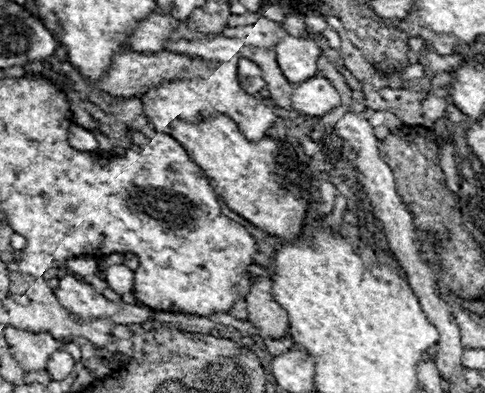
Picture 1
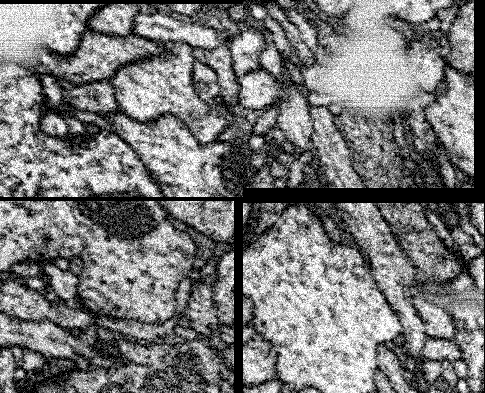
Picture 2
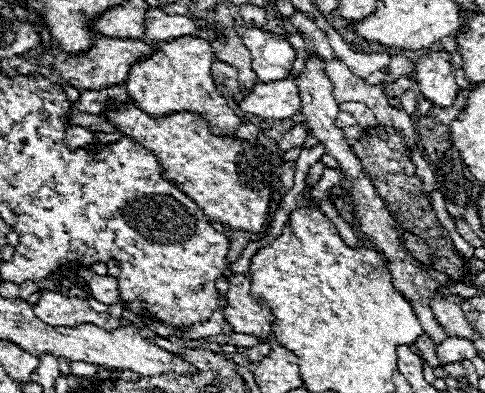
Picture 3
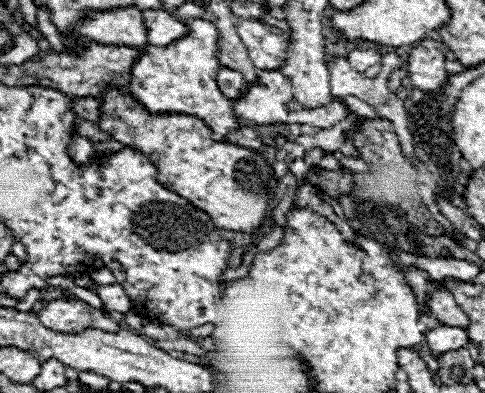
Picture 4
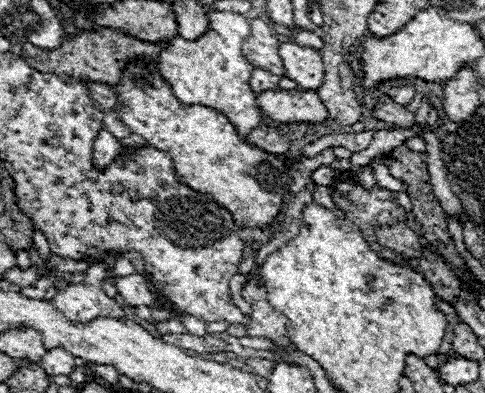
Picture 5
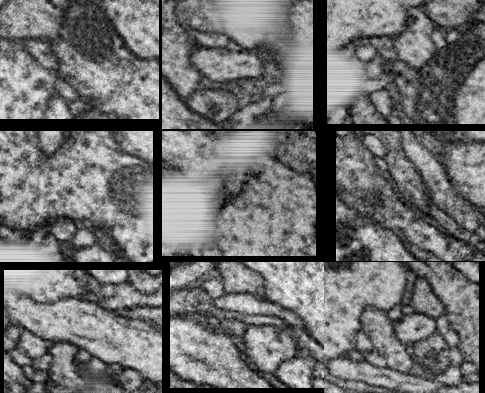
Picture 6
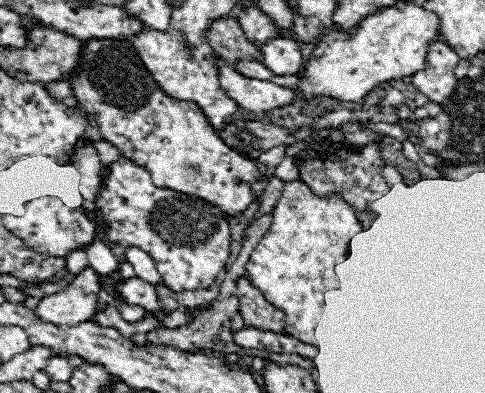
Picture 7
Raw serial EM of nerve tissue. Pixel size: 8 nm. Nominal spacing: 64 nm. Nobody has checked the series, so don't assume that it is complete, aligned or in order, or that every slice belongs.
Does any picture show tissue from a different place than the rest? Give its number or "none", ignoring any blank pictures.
none

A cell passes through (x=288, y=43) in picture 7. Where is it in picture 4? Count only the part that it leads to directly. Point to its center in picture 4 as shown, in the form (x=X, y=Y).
(x=267, y=48)

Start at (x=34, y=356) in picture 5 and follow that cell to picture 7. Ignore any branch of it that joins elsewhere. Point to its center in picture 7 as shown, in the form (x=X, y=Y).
(x=3, y=343)

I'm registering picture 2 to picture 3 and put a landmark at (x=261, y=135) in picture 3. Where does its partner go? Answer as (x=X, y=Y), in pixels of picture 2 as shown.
(x=239, y=137)

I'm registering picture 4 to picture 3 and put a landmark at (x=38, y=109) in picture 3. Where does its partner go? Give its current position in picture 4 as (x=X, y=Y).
(x=42, y=117)

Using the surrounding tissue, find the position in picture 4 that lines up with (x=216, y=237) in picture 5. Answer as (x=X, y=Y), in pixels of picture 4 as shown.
(x=197, y=237)

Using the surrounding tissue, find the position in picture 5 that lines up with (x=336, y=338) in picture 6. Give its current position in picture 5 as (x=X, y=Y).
(x=376, y=376)

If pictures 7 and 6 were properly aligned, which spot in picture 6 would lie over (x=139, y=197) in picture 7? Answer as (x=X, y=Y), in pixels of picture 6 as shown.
(x=103, y=165)

